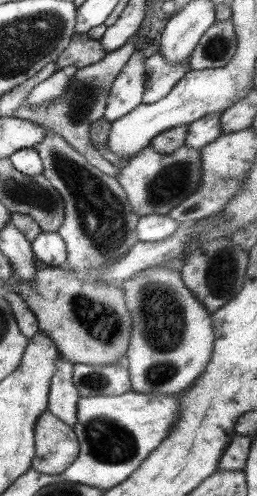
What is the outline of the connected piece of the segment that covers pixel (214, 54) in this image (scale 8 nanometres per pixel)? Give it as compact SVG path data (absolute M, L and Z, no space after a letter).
M231 17L215 20L190 52L188 65L191 71L221 68L234 57L235 51L236 36Z

